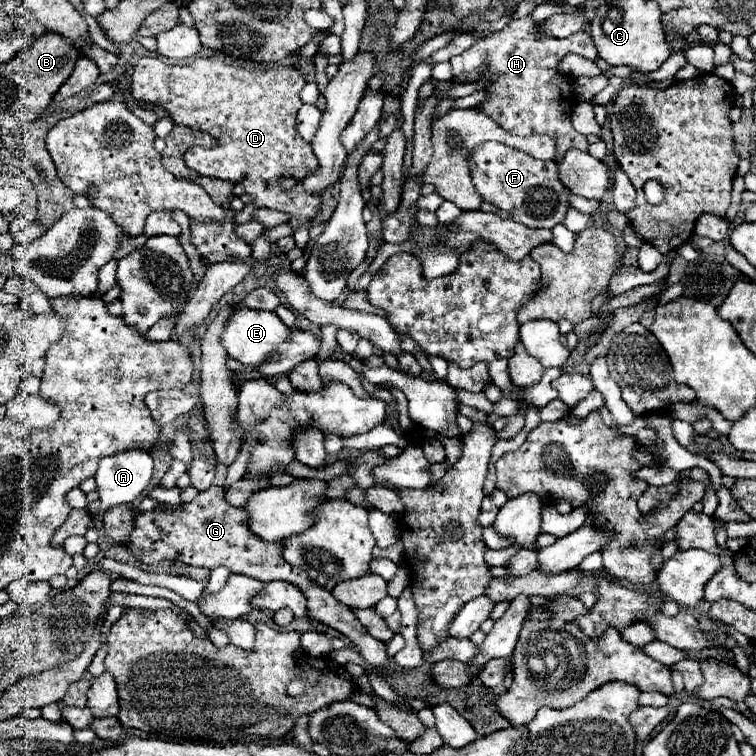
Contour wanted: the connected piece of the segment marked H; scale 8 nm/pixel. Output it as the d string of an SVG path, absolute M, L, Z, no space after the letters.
M527 15L511 21L501 31L487 35L465 53L451 57L451 65L453 65L453 75L473 73L481 65L487 65L489 67L487 71L495 73L497 81L489 87L491 99L483 101L479 109L513 135L527 137L535 133L545 133L553 137L557 141L555 161L559 161L573 147L581 151L587 151L589 147L587 137L571 127L571 109L577 101L569 79L557 71L559 61L567 53L581 53L587 59L597 57L595 43L591 35L587 35L585 31L579 31L577 35L571 35L567 39L539 37L537 23Z

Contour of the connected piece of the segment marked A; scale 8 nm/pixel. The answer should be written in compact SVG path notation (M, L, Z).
M133 449L99 461L95 481L101 495L101 507L131 503L151 481L153 457L147 451Z

